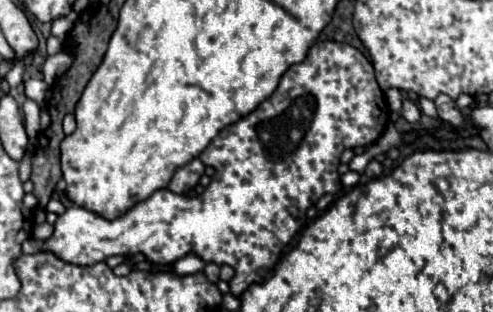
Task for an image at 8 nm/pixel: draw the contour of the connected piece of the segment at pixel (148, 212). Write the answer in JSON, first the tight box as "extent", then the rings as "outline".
{"extent":[43,40,389,296],"outline":[[[325,40],[325,42],[315,42],[309,52],[307,52],[307,58],[299,64],[293,64],[281,78],[277,90],[267,98],[263,100],[251,114],[247,114],[245,118],[241,118],[239,122],[231,124],[231,126],[225,126],[221,130],[221,134],[197,156],[205,166],[211,166],[215,170],[209,186],[205,188],[205,192],[201,196],[181,196],[181,194],[173,194],[173,192],[155,192],[153,196],[149,196],[147,200],[143,202],[137,202],[133,208],[129,208],[125,214],[121,214],[119,218],[115,220],[107,220],[91,210],[83,210],[81,206],[71,206],[67,208],[65,214],[61,214],[55,222],[55,232],[49,240],[43,242],[43,250],[49,250],[53,254],[57,254],[59,258],[63,258],[65,262],[71,262],[71,264],[79,264],[79,266],[89,266],[89,264],[95,264],[95,262],[103,262],[107,256],[117,256],[117,254],[145,254],[147,260],[151,260],[153,264],[173,264],[177,262],[179,258],[187,256],[187,254],[195,254],[199,256],[201,260],[205,262],[213,262],[213,264],[229,264],[233,270],[235,270],[235,276],[231,278],[229,282],[229,290],[233,296],[241,296],[253,282],[263,282],[271,270],[275,268],[275,262],[279,260],[281,252],[285,250],[285,246],[293,240],[293,236],[303,228],[303,222],[305,222],[305,212],[309,206],[313,206],[323,194],[339,194],[341,192],[341,184],[339,184],[339,156],[345,148],[365,148],[369,144],[373,144],[385,130],[387,126],[387,120],[389,120],[389,104],[387,104],[387,98],[383,94],[383,90],[379,88],[377,80],[375,80],[375,72],[373,72],[373,66],[371,62],[353,46],[345,44],[345,42],[331,42],[331,40]]]}

